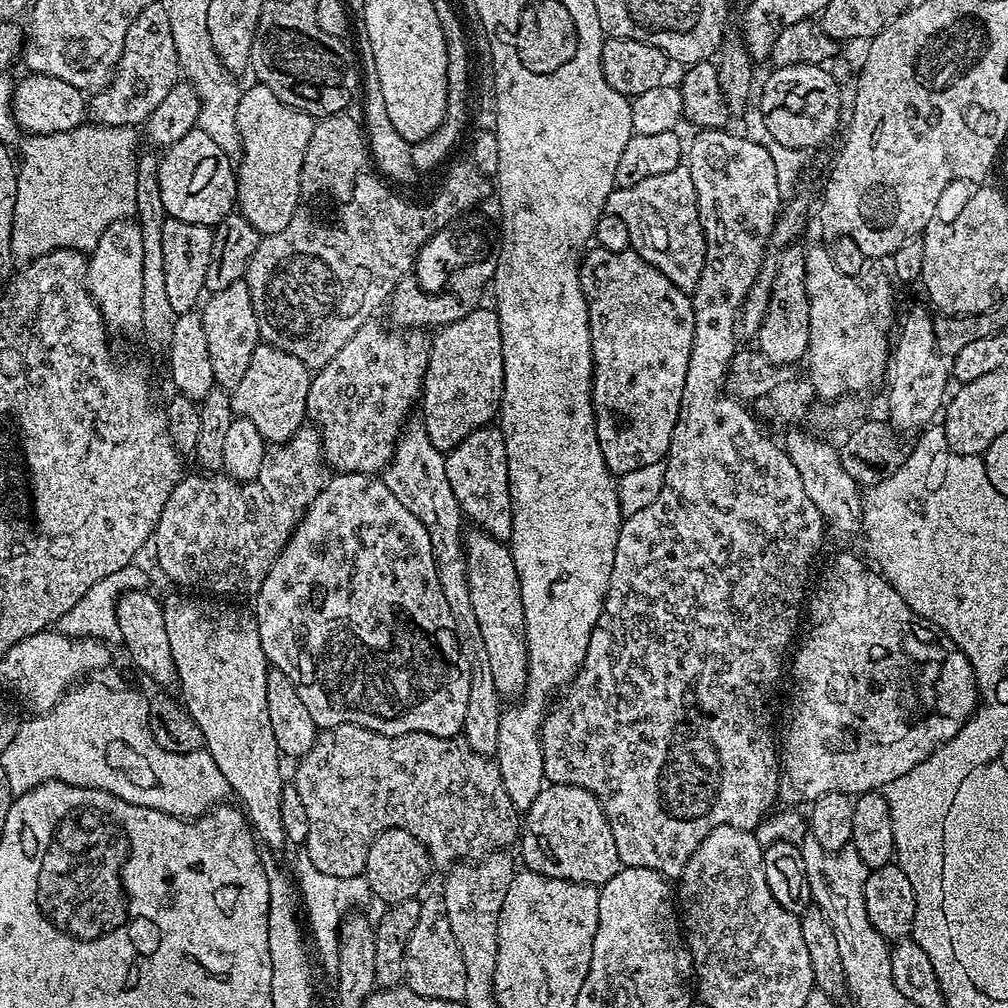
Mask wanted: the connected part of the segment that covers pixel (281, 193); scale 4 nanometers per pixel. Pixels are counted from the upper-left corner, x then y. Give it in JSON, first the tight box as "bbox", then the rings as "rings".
{"bbox":[236,82,314,237],"rings":[[[256,82],[253,88],[245,87],[238,102],[236,127],[240,130],[242,151],[236,168],[236,202],[239,215],[245,216],[260,232],[261,237],[278,234],[290,226],[290,218],[297,215],[296,203],[302,200],[300,195],[300,175],[306,146],[310,146],[310,134],[314,123],[308,113],[283,104],[266,85]]]}

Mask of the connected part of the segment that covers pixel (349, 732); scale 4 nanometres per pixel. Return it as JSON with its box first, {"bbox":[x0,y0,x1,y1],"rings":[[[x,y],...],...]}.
{"bbox":[294,724,502,878],"rings":[[[338,724],[317,731],[312,745],[295,764],[294,787],[306,808],[308,823],[302,848],[325,874],[338,878],[361,875],[368,844],[382,828],[401,828],[414,834],[429,857],[443,866],[480,854],[475,852],[483,850],[488,832],[496,828],[492,803],[502,792],[500,767],[495,759],[479,756],[462,738],[403,730],[387,736],[357,724]]]}

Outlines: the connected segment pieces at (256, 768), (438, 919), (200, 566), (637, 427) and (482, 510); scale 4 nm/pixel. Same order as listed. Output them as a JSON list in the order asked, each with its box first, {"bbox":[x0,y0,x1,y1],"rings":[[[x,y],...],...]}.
[{"bbox":[162,594,286,848],"rings":[[[196,594],[180,595],[184,596],[163,597],[162,605],[170,652],[180,679],[178,692],[182,697],[182,703],[194,718],[194,722],[198,722],[198,730],[202,730],[204,735],[204,748],[214,758],[214,766],[222,770],[222,778],[226,778],[231,795],[237,796],[235,799],[253,833],[258,837],[259,843],[276,848],[280,843],[283,845],[286,840],[280,814],[282,757],[276,751],[274,730],[270,730],[270,714],[266,710],[265,674],[268,663],[264,657],[262,642],[258,638],[258,626],[251,611],[243,612],[240,608],[227,608],[224,605],[227,603],[213,602]]]},{"bbox":[404,895,466,1005],"rings":[[[443,895],[423,897],[418,910],[418,922],[410,930],[410,938],[404,941],[406,958],[406,987],[414,994],[428,1000],[445,1000],[459,1005],[466,994],[466,962],[462,962],[462,950],[450,930],[450,918],[446,918],[446,902]]]},{"bbox":[154,426,326,598],"rings":[[[301,426],[285,444],[275,445],[271,450],[265,451],[264,461],[254,480],[241,482],[233,480],[227,474],[181,475],[180,481],[166,498],[166,504],[162,506],[162,514],[156,523],[154,545],[156,544],[157,566],[174,583],[181,584],[184,587],[181,589],[199,590],[216,598],[228,598],[224,596],[231,592],[244,592],[247,588],[255,589],[268,573],[269,566],[276,561],[276,556],[284,549],[297,522],[312,505],[313,498],[324,488],[324,472],[326,473],[326,465],[324,453],[320,451],[320,434],[315,427]]]},{"bbox":[580,246,694,474],"rings":[[[599,246],[593,247],[593,249],[593,252],[585,251],[580,262],[580,295],[583,296],[588,311],[586,340],[590,345],[592,354],[592,413],[594,414],[598,446],[602,450],[602,458],[604,459],[603,464],[613,474],[619,474],[630,470],[638,470],[642,466],[660,464],[667,457],[670,438],[676,425],[676,415],[680,409],[680,399],[684,396],[686,370],[688,369],[688,359],[692,349],[692,331],[694,330],[692,301],[685,289],[674,286],[670,282],[670,278],[666,278],[666,274],[662,274],[657,268],[650,266],[650,262],[643,260],[636,252],[631,250],[611,252]]]},{"bbox":[444,427,512,542],"rings":[[[499,427],[474,430],[444,457],[446,482],[454,492],[461,513],[473,520],[481,532],[505,542],[512,538],[512,495],[508,489],[508,459],[504,435]]]}]

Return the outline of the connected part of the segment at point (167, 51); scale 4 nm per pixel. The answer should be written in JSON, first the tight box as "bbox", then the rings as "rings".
{"bbox":[86,2,181,128],"rings":[[[153,2],[130,22],[130,30],[126,30],[126,42],[120,55],[119,62],[116,63],[116,73],[112,76],[106,88],[101,92],[95,93],[87,101],[86,116],[93,124],[101,124],[107,128],[131,128],[143,125],[148,119],[148,115],[170,94],[170,90],[181,79],[180,63],[178,62],[178,50],[174,50],[174,38],[170,34],[170,14],[168,13],[167,3]]]}

